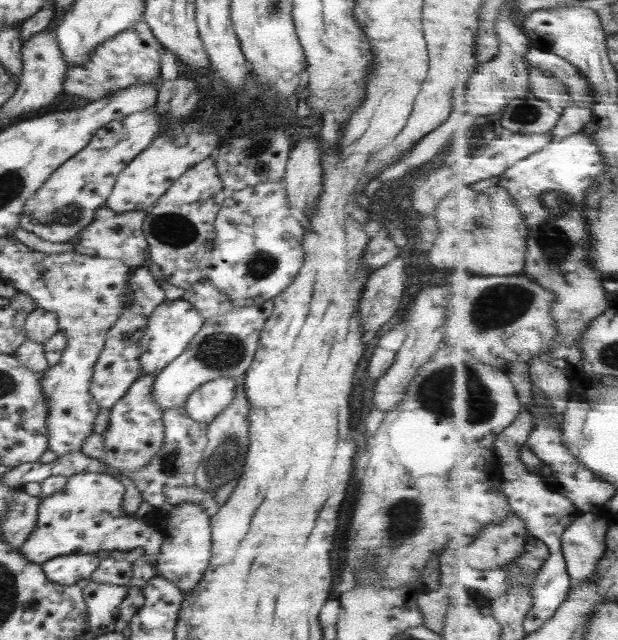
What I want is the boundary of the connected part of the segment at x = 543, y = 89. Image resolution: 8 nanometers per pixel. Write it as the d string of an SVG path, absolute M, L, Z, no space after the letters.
M540 66L530 67L530 84L538 97L549 101L561 113L573 103L567 84Z

